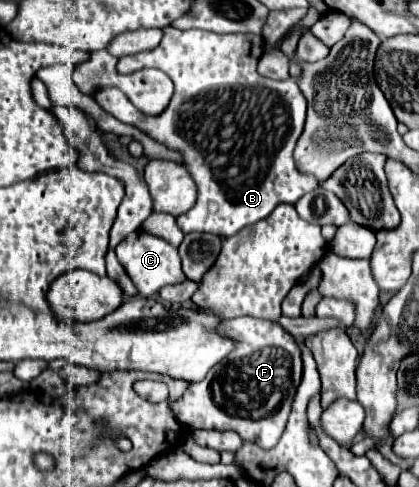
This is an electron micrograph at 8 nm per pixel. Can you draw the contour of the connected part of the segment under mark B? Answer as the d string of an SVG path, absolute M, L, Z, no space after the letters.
M165 27L165 35L157 49L139 52L121 57L117 69L121 73L131 73L145 67L155 67L167 73L175 83L175 95L169 107L161 113L161 135L169 135L169 149L183 153L185 165L189 165L187 169L197 185L195 207L177 217L177 225L183 233L199 231L231 237L243 227L269 217L277 205L297 203L297 199L319 185L313 175L297 171L293 161L293 149L305 125L305 97L299 91L297 81L293 77L287 81L261 77L255 71L257 61L243 61L243 49L237 49L237 35Z

